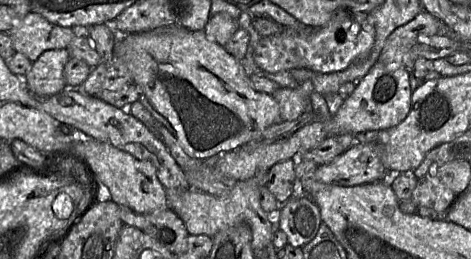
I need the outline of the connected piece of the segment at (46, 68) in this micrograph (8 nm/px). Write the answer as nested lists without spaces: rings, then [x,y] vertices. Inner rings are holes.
[[[67,48],[44,51],[23,77],[30,92],[37,97],[49,97],[64,90],[64,67],[69,59]]]

